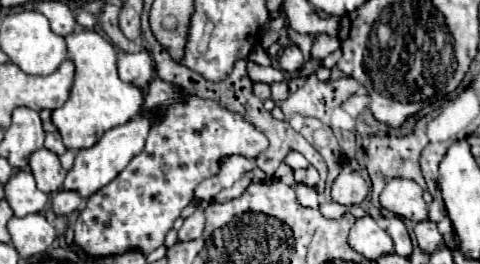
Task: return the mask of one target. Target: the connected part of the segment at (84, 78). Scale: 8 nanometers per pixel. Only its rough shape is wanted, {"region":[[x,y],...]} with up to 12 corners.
{"region":[[98,32],[66,36],[76,78],[52,112],[66,148],[130,122],[142,88]]}

